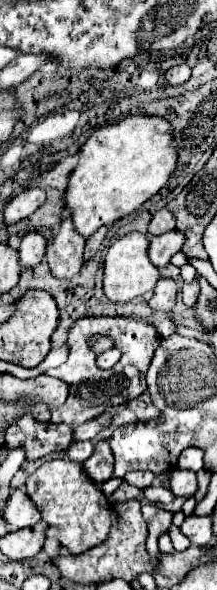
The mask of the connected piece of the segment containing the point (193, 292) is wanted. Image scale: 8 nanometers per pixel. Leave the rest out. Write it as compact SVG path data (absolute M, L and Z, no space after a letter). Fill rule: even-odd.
M199 275L193 279L193 283L183 283L181 293L183 293L183 303L193 307L197 297L199 297Z

